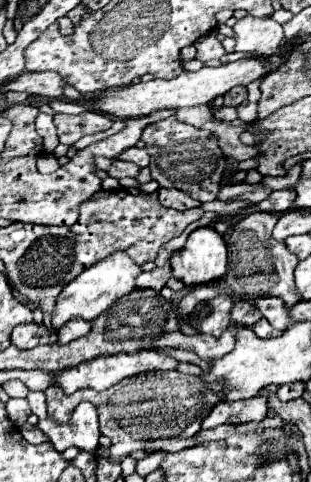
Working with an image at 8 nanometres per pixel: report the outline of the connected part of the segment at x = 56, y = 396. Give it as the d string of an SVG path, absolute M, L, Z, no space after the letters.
M176 370L138 374L118 382L104 392L80 390L72 396L66 396L60 388L50 386L44 390L44 394L50 418L70 418L80 402L92 402L100 414L100 432L112 440L110 450L116 462L136 450L146 448L146 442L150 440L194 436L212 406L220 402L220 398L216 398L212 390L204 388L200 376L190 376Z

